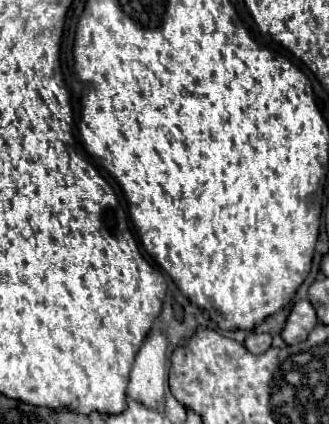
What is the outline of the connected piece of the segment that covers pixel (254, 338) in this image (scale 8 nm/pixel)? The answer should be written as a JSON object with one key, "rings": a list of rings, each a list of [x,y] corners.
{"rings":[[[251,334],[245,340],[245,348],[253,354],[261,354],[267,352],[271,348],[271,334]]]}

